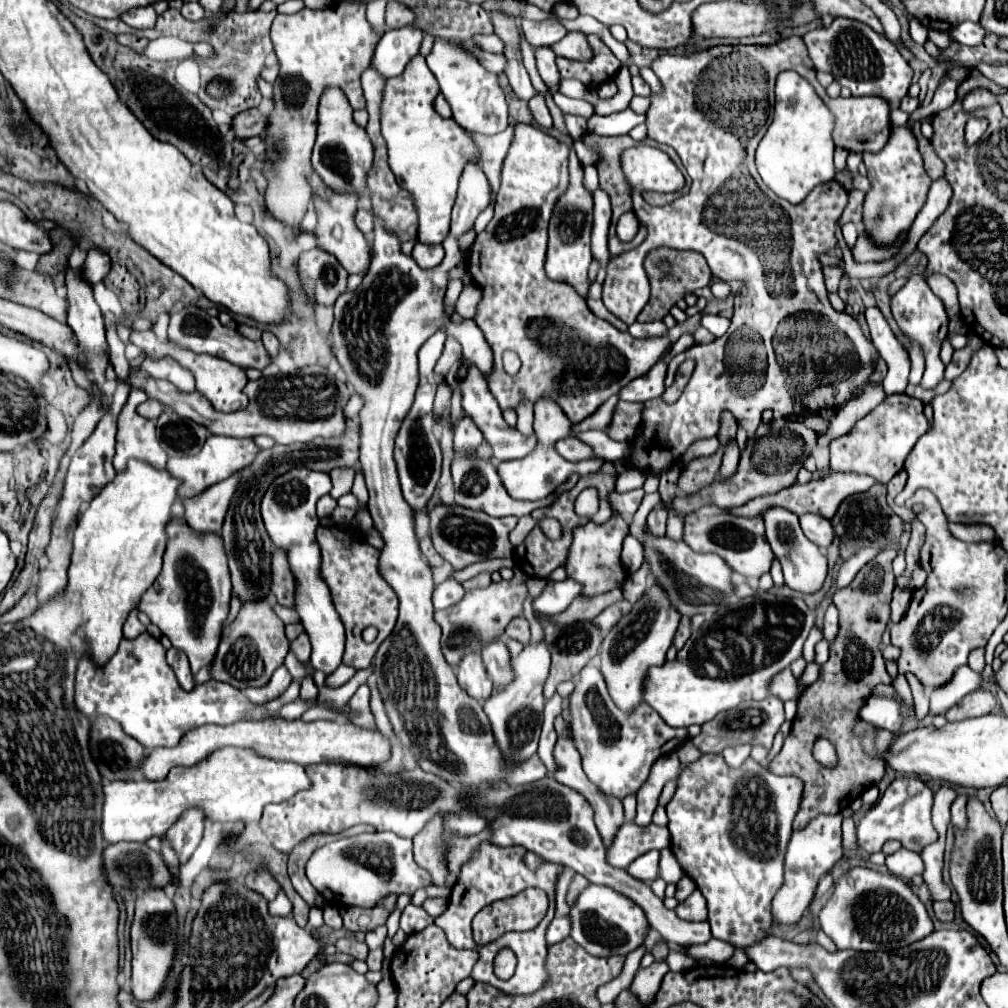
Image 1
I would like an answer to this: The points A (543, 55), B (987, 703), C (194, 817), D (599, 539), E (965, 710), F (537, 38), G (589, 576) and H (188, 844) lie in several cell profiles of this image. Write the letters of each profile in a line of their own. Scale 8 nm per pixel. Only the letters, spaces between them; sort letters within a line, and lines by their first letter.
A
B E
C H
D G
F

